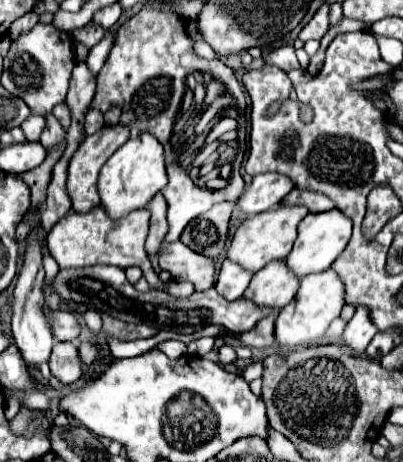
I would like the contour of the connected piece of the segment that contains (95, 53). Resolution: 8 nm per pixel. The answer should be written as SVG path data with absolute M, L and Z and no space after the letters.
M106 33L104 39L102 39L96 47L90 49L90 55L88 55L88 59L86 59L86 65L88 65L88 69L90 69L92 75L98 75L98 71L102 69L106 57L108 57L108 53L110 53L112 41L114 41L114 35L112 35L112 33Z

